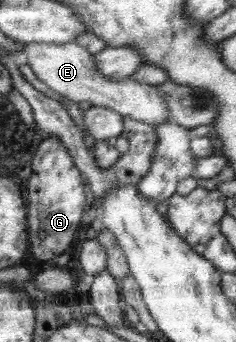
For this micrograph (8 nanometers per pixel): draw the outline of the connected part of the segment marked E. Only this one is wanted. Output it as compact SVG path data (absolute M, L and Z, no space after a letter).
M28 42L24 44L20 53L25 55L26 62L34 71L34 75L48 89L53 89L69 100L89 101L94 106L107 107L123 116L130 116L135 120L142 120L152 125L170 120L168 101L166 101L166 97L162 97L157 86L138 83L131 76L116 81L110 77L102 77L98 73L98 69L95 69L94 54L88 53L84 47L80 47L74 42L62 44Z

